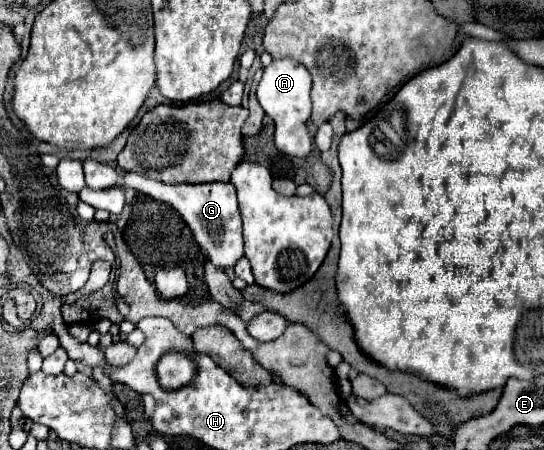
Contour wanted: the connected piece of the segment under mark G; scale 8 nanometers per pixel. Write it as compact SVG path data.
M93 159L83 161L85 185L91 189L109 189L115 185L133 187L157 201L171 205L189 225L195 241L207 251L207 257L217 267L233 267L239 257L243 257L243 235L241 235L241 213L237 205L235 187L231 183L207 183L207 185L165 185L147 175L125 173L119 175L113 167L97 163Z

